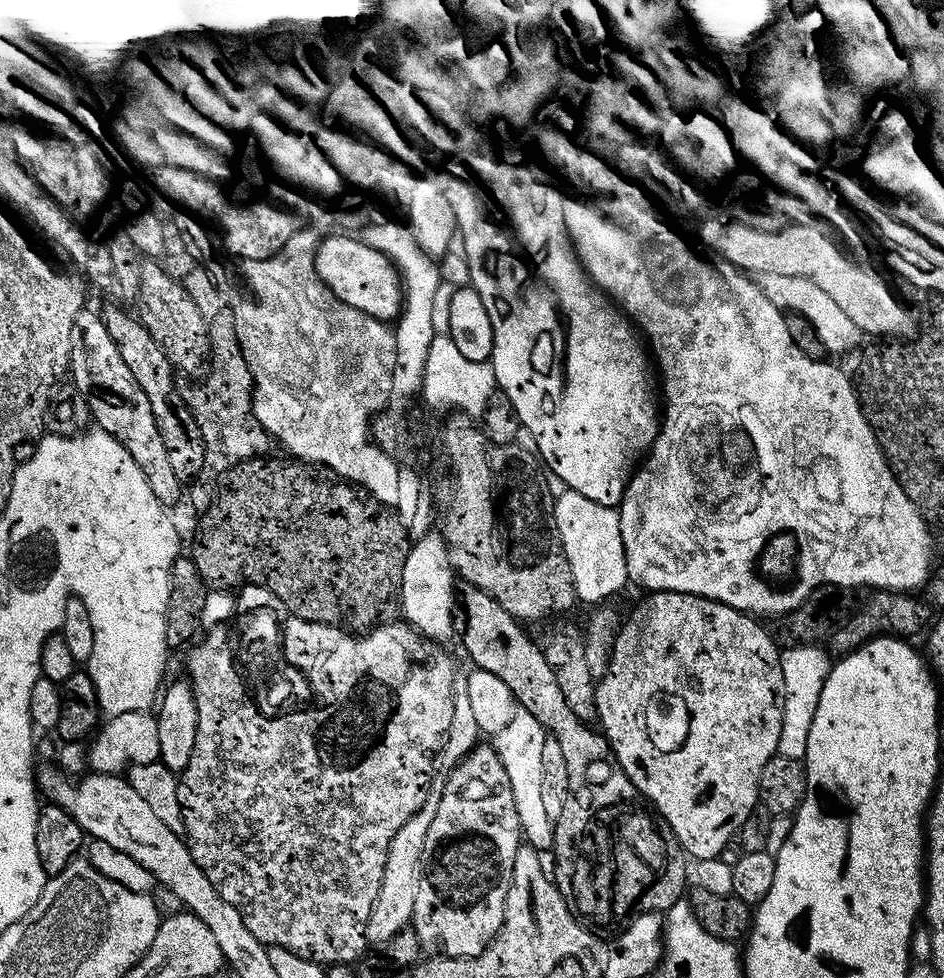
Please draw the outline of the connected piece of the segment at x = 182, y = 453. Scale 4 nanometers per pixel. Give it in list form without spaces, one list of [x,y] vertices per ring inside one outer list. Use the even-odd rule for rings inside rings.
[[[112,304],[101,307],[100,313],[106,330],[110,333],[110,338],[114,339],[114,344],[119,347],[122,360],[126,362],[130,374],[149,399],[150,410],[153,411],[158,432],[162,437],[162,442],[165,443],[166,454],[169,455],[174,474],[177,475],[180,483],[188,484],[201,470],[205,469],[205,440],[202,438],[201,427],[198,426],[192,411],[184,401],[183,393],[179,386],[178,388],[176,386],[175,367],[135,315],[130,316],[120,307]]]

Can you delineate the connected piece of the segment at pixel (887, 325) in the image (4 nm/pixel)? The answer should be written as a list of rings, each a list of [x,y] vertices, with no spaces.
[[[704,220],[700,224],[700,240],[708,248],[717,252],[723,263],[731,264],[732,267],[740,269],[745,274],[755,274],[757,277],[762,274],[782,274],[786,278],[806,278],[819,286],[830,299],[842,309],[842,314],[854,322],[854,326],[860,329],[861,333],[874,336],[872,338],[912,338],[917,335],[918,323],[900,305],[900,300],[888,289],[888,284],[882,277],[858,264],[854,264],[844,252],[823,232],[812,224],[799,224],[793,222],[786,228],[779,228],[776,232],[770,230],[758,230],[754,226],[748,226],[739,222],[727,222],[723,224],[720,220]]]

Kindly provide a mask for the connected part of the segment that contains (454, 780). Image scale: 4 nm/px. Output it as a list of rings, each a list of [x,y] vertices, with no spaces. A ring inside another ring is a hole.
[[[477,743],[472,751],[467,752],[455,766],[447,773],[444,781],[444,788],[436,803],[436,813],[431,813],[429,819],[429,829],[426,830],[425,850],[421,856],[423,868],[421,870],[421,882],[418,884],[418,898],[414,898],[414,914],[410,925],[411,931],[418,934],[421,949],[432,956],[453,956],[454,958],[474,958],[482,954],[488,948],[488,944],[500,932],[500,927],[504,921],[504,903],[506,898],[513,891],[514,881],[512,871],[516,855],[522,843],[521,828],[519,824],[518,812],[515,809],[514,794],[511,793],[510,779],[506,774],[506,769],[495,748],[491,743]]]

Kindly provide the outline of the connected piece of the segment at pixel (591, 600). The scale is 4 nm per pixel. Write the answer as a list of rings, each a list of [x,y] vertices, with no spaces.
[[[571,490],[561,491],[555,497],[551,509],[556,532],[560,535],[560,545],[566,554],[566,562],[570,562],[577,601],[585,600],[591,606],[607,601],[604,600],[607,596],[614,595],[623,584],[629,583],[619,511],[586,498],[586,494]]]

